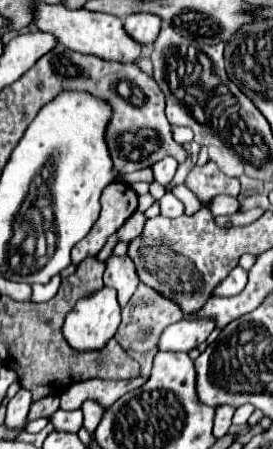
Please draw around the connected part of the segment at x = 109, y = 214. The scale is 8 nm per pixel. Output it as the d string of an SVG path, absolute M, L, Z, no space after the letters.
M112 181L104 187L102 197L102 211L90 233L72 249L72 263L78 265L82 259L90 255L98 255L98 251L104 247L106 239L116 233L122 223L136 211L138 207L138 195L134 189L126 183Z

